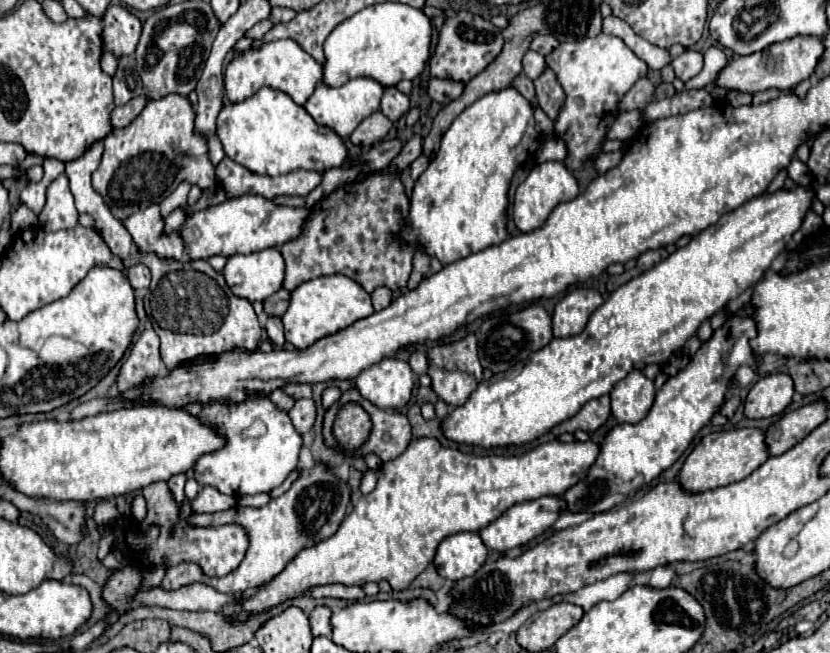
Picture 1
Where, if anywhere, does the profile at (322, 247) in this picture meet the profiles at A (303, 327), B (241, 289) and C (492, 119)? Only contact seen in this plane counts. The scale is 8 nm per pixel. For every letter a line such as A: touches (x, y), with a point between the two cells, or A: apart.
A: touches (333, 274)
B: touches (284, 265)
C: touches (407, 225)

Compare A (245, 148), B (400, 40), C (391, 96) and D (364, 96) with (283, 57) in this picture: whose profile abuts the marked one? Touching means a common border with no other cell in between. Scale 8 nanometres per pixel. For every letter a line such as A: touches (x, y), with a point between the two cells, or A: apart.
A: touches (269, 87)
B: touches (322, 72)
C: apart
D: touches (311, 92)

